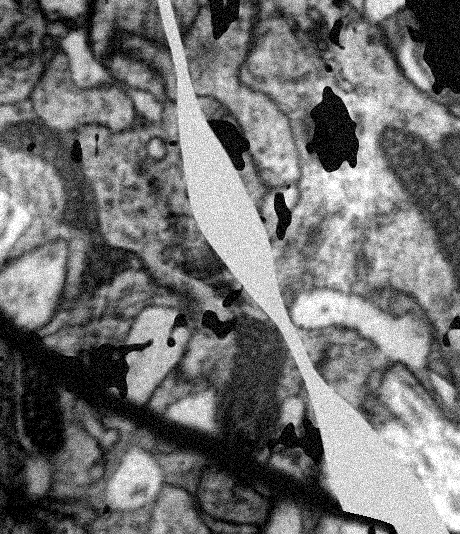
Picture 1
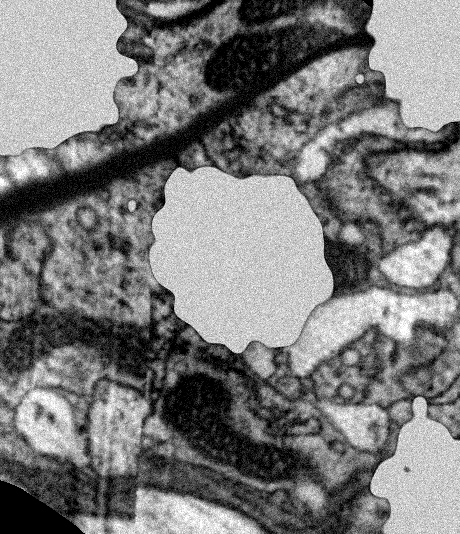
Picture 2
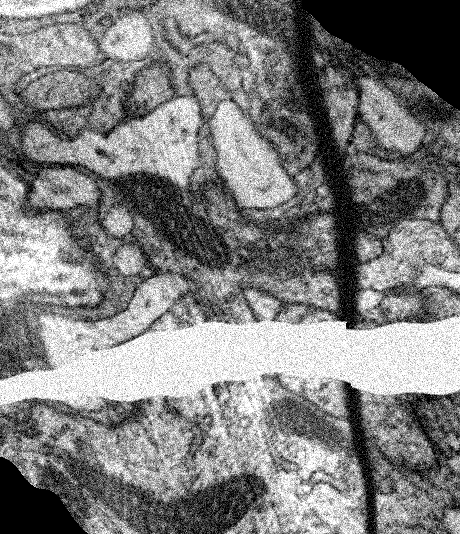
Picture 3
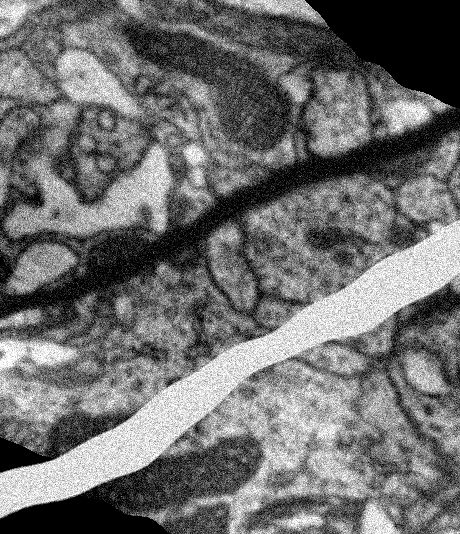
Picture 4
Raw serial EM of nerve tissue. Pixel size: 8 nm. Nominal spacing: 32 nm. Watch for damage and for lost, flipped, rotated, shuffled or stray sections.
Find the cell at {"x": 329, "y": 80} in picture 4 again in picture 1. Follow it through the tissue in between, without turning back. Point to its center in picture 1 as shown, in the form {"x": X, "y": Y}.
{"x": 24, "y": 297}

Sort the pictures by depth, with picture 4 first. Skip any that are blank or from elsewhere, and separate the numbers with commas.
4, 2, 1, 3

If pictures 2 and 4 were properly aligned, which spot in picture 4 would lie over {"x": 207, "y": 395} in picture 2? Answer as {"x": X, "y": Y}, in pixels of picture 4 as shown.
{"x": 249, "y": 122}

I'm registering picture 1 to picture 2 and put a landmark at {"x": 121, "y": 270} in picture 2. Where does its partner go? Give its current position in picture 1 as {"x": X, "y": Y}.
{"x": 136, "y": 191}

